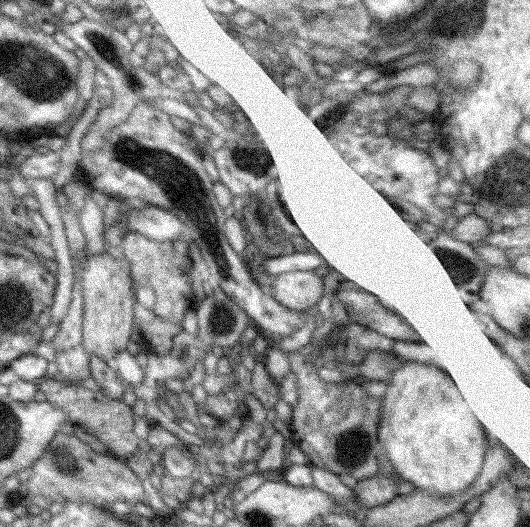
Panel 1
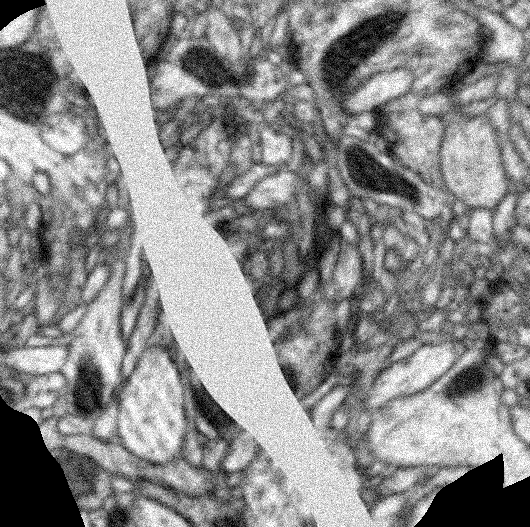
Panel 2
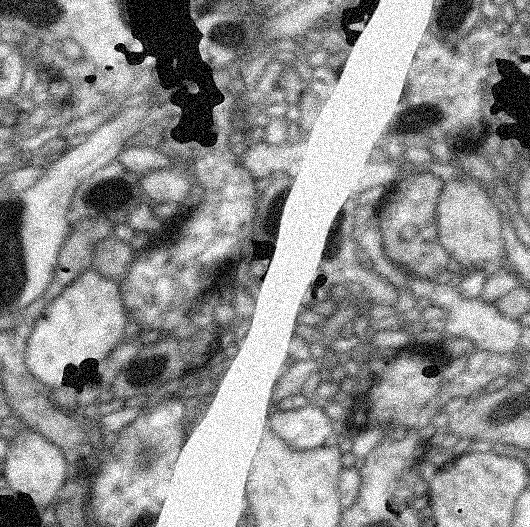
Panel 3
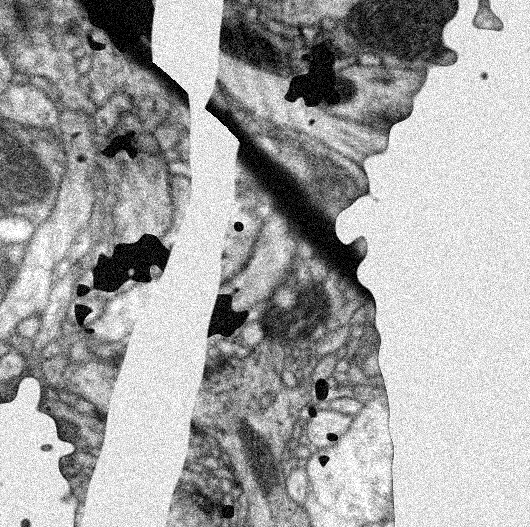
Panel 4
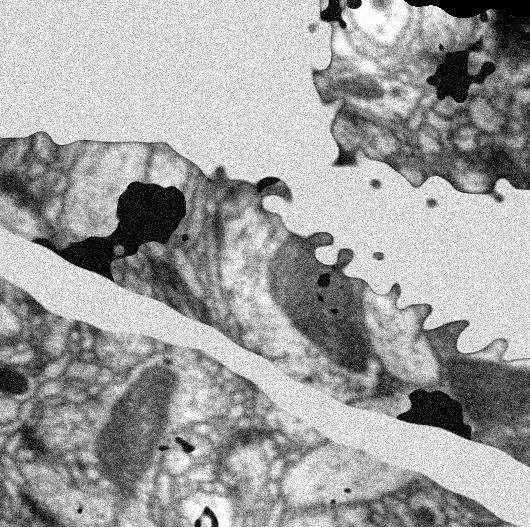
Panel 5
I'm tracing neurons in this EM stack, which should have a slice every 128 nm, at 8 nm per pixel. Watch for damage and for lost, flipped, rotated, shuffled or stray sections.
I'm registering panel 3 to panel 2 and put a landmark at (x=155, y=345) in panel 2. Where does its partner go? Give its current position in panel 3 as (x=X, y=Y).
(x=103, y=290)

